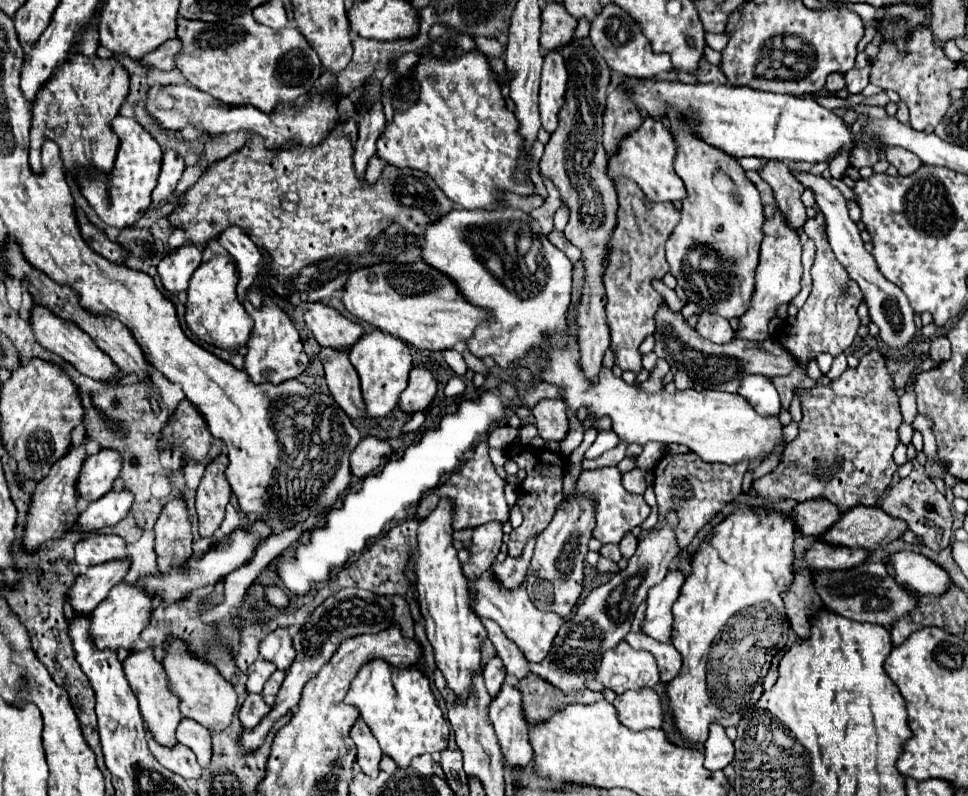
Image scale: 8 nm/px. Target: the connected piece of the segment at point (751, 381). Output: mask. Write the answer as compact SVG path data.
M744 376L738 394L756 408L762 416L778 416L780 414L780 398L776 388L766 376Z

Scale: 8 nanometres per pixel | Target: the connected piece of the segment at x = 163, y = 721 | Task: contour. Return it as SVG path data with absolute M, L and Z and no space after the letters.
M146 648L142 652L130 654L124 660L124 672L126 672L126 678L130 682L130 688L132 688L134 696L138 698L140 712L142 712L142 718L146 722L148 732L154 736L154 740L160 746L174 748L178 744L178 740L176 740L176 728L178 728L178 724L182 720L182 714L180 714L180 708L178 708L180 698L170 690L168 676L166 676L162 664L156 662L152 648Z

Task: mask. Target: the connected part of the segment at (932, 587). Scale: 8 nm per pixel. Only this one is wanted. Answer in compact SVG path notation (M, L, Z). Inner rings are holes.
M896 552L888 560L896 570L896 582L912 586L920 594L944 594L950 576L938 564L916 552Z

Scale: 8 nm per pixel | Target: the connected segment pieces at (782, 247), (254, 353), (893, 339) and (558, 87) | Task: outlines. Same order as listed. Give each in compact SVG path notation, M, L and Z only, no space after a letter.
M780 210L774 212L772 218L764 220L764 240L760 252L760 264L756 268L756 292L752 298L752 306L744 316L740 316L740 332L738 338L744 340L766 340L768 338L768 322L776 316L776 308L780 304L788 304L800 292L802 264L800 264L800 238L794 228L788 228L784 214Z
M268 296L262 298L262 308L254 308L248 302L244 302L244 308L254 320L254 330L248 340L248 354L244 356L244 372L248 374L248 378L254 384L282 384L286 380L298 378L308 368L310 358L302 348L298 330L294 328L292 320Z
M794 172L794 176L800 178L800 184L804 188L814 192L814 200L816 200L816 204L820 206L820 210L826 216L826 234L828 234L828 240L830 240L830 248L836 254L836 260L848 270L850 278L854 278L858 282L858 286L862 288L864 300L866 300L868 310L870 310L870 320L874 324L878 324L882 340L888 346L892 346L892 348L904 348L908 342L912 342L912 338L916 334L914 312L912 312L904 292L896 284L892 284L890 280L886 280L880 274L874 256L864 250L864 242L860 238L860 230L856 228L856 224L848 216L846 198L824 176L814 176L812 172Z
M548 52L544 58L542 68L542 82L540 82L540 122L546 132L554 132L558 128L558 112L564 104L566 96L566 64L558 52Z

